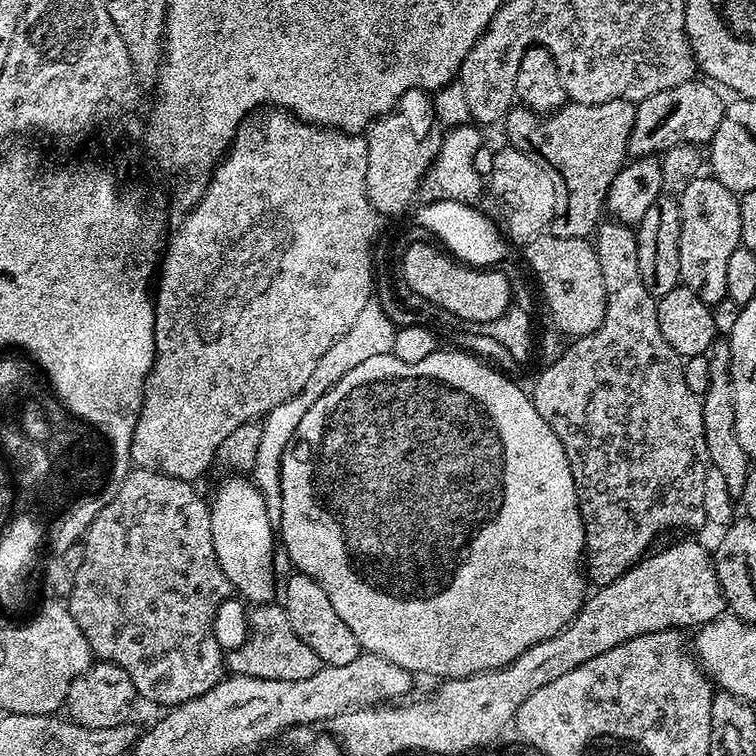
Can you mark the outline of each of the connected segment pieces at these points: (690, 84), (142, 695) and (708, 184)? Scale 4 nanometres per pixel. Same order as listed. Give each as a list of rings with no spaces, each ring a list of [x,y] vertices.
[[[693,78],[678,86],[670,86],[670,90],[658,90],[658,94],[650,94],[650,98],[639,101],[636,104],[634,126],[630,130],[629,153],[633,157],[656,156],[679,144],[711,145],[714,134],[718,130],[718,122],[722,122],[722,114],[726,107],[726,100],[723,100],[715,90],[717,91],[707,79]]]
[[[133,467],[124,477],[118,494],[105,504],[104,509],[90,522],[87,532],[82,537],[84,557],[82,566],[76,575],[74,590],[66,597],[66,603],[74,622],[78,622],[78,630],[86,638],[92,648],[93,657],[105,664],[117,664],[130,678],[136,687],[136,695],[141,701],[149,700],[152,704],[175,706],[190,702],[199,695],[206,694],[216,683],[226,676],[226,651],[219,644],[214,634],[215,615],[218,608],[233,595],[234,589],[230,578],[222,574],[222,566],[218,566],[218,558],[214,554],[214,534],[210,530],[212,509],[207,499],[200,497],[197,485],[191,480],[174,478],[170,474],[156,472],[153,468]]]
[[[701,174],[678,193],[680,202],[680,237],[678,238],[678,266],[680,284],[689,288],[709,306],[728,299],[726,269],[730,254],[740,243],[740,202],[732,192],[711,174]]]

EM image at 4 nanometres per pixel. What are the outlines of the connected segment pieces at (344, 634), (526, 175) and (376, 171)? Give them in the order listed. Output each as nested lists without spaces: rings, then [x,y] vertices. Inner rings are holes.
[[[292,574],[288,580],[288,585],[283,585],[282,596],[284,599],[282,605],[288,612],[289,620],[292,628],[296,631],[298,638],[306,642],[323,665],[343,666],[354,662],[362,653],[358,638],[354,638],[354,634],[350,630],[350,626],[346,626],[346,622],[342,622],[342,618],[338,618],[334,606],[330,606],[330,598],[326,598],[326,590],[322,590],[322,586],[318,582],[314,582],[308,576]]]
[[[503,146],[492,156],[492,173],[487,173],[486,188],[504,207],[508,221],[503,222],[502,231],[513,245],[527,246],[535,236],[543,236],[551,229],[554,218],[565,208],[563,191],[556,177],[546,171],[534,158],[522,154],[522,150]]]
[[[420,88],[406,90],[398,107],[381,116],[371,128],[367,129],[368,141],[368,165],[366,166],[366,194],[374,206],[374,210],[381,217],[396,216],[404,212],[412,204],[412,199],[417,199],[420,184],[428,172],[428,167],[434,162],[434,158],[440,149],[440,143],[444,141],[442,125],[436,118],[433,97],[424,93]]]

